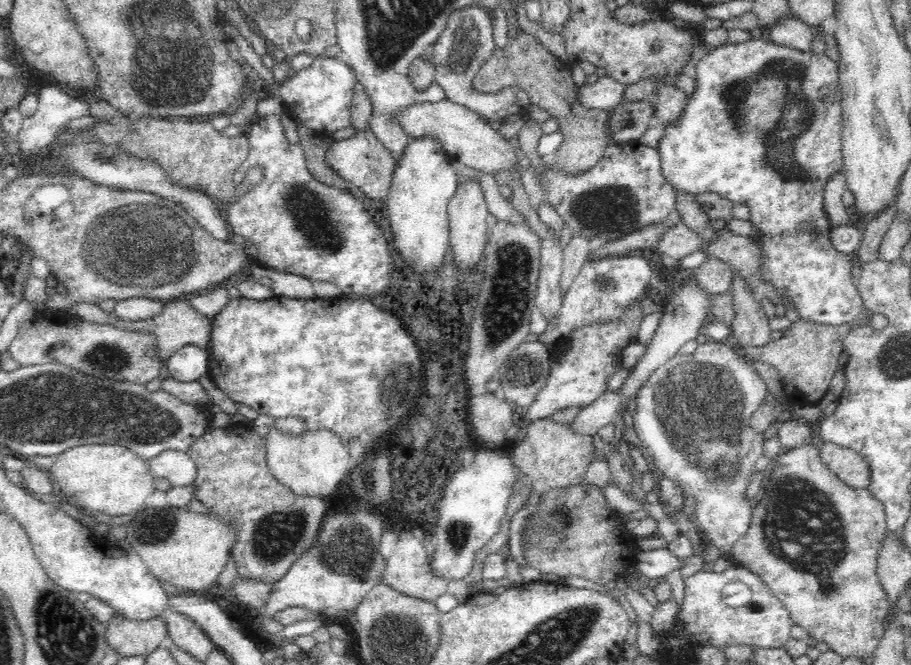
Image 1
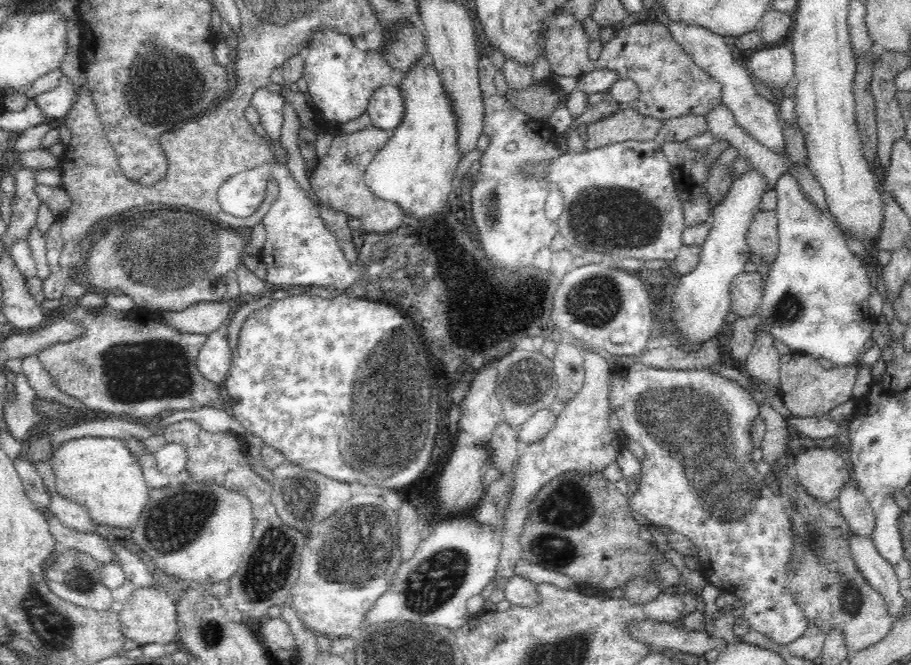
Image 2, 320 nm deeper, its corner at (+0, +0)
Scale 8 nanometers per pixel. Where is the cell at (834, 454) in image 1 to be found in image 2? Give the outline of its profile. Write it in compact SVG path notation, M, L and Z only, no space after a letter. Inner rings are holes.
M808 449L790 462L797 470L797 482L802 488L826 503L838 499L844 486L852 486L847 484L851 473L844 454L833 449Z

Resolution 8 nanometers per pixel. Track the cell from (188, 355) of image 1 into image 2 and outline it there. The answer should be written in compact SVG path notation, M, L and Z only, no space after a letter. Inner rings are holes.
M222 325L207 335L196 358L196 370L212 382L222 384L232 364L233 351L228 343L228 325Z

